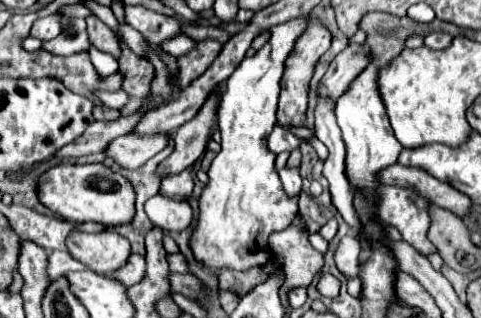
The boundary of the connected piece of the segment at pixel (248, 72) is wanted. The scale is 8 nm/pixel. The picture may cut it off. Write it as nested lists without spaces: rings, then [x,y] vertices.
[[[306,17],[276,25],[270,31],[270,41],[254,57],[246,57],[226,81],[218,107],[222,149],[208,169],[208,183],[198,199],[200,211],[196,227],[190,235],[194,259],[202,263],[214,277],[218,277],[222,269],[248,271],[268,263],[272,259],[272,253],[268,253],[272,251],[268,237],[286,229],[298,213],[298,195],[290,197],[282,189],[280,177],[274,169],[276,155],[272,155],[272,151],[266,147],[266,137],[276,125],[284,61],[306,25]]]

